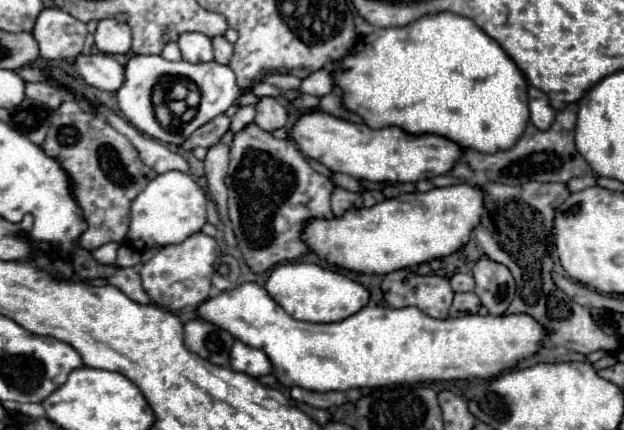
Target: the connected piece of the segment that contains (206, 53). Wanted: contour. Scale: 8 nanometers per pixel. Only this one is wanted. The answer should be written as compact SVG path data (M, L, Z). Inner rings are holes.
M181 33L177 39L179 49L183 53L183 59L189 63L201 63L201 61L213 61L213 45L211 39L203 33Z

